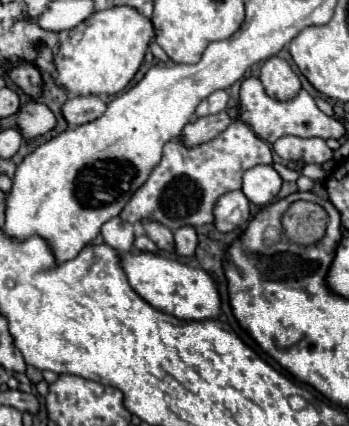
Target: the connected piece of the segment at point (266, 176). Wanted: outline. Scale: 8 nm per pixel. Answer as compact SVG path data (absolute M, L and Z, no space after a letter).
M254 166L242 176L242 192L256 206L266 206L274 202L280 188L282 178L272 166Z

